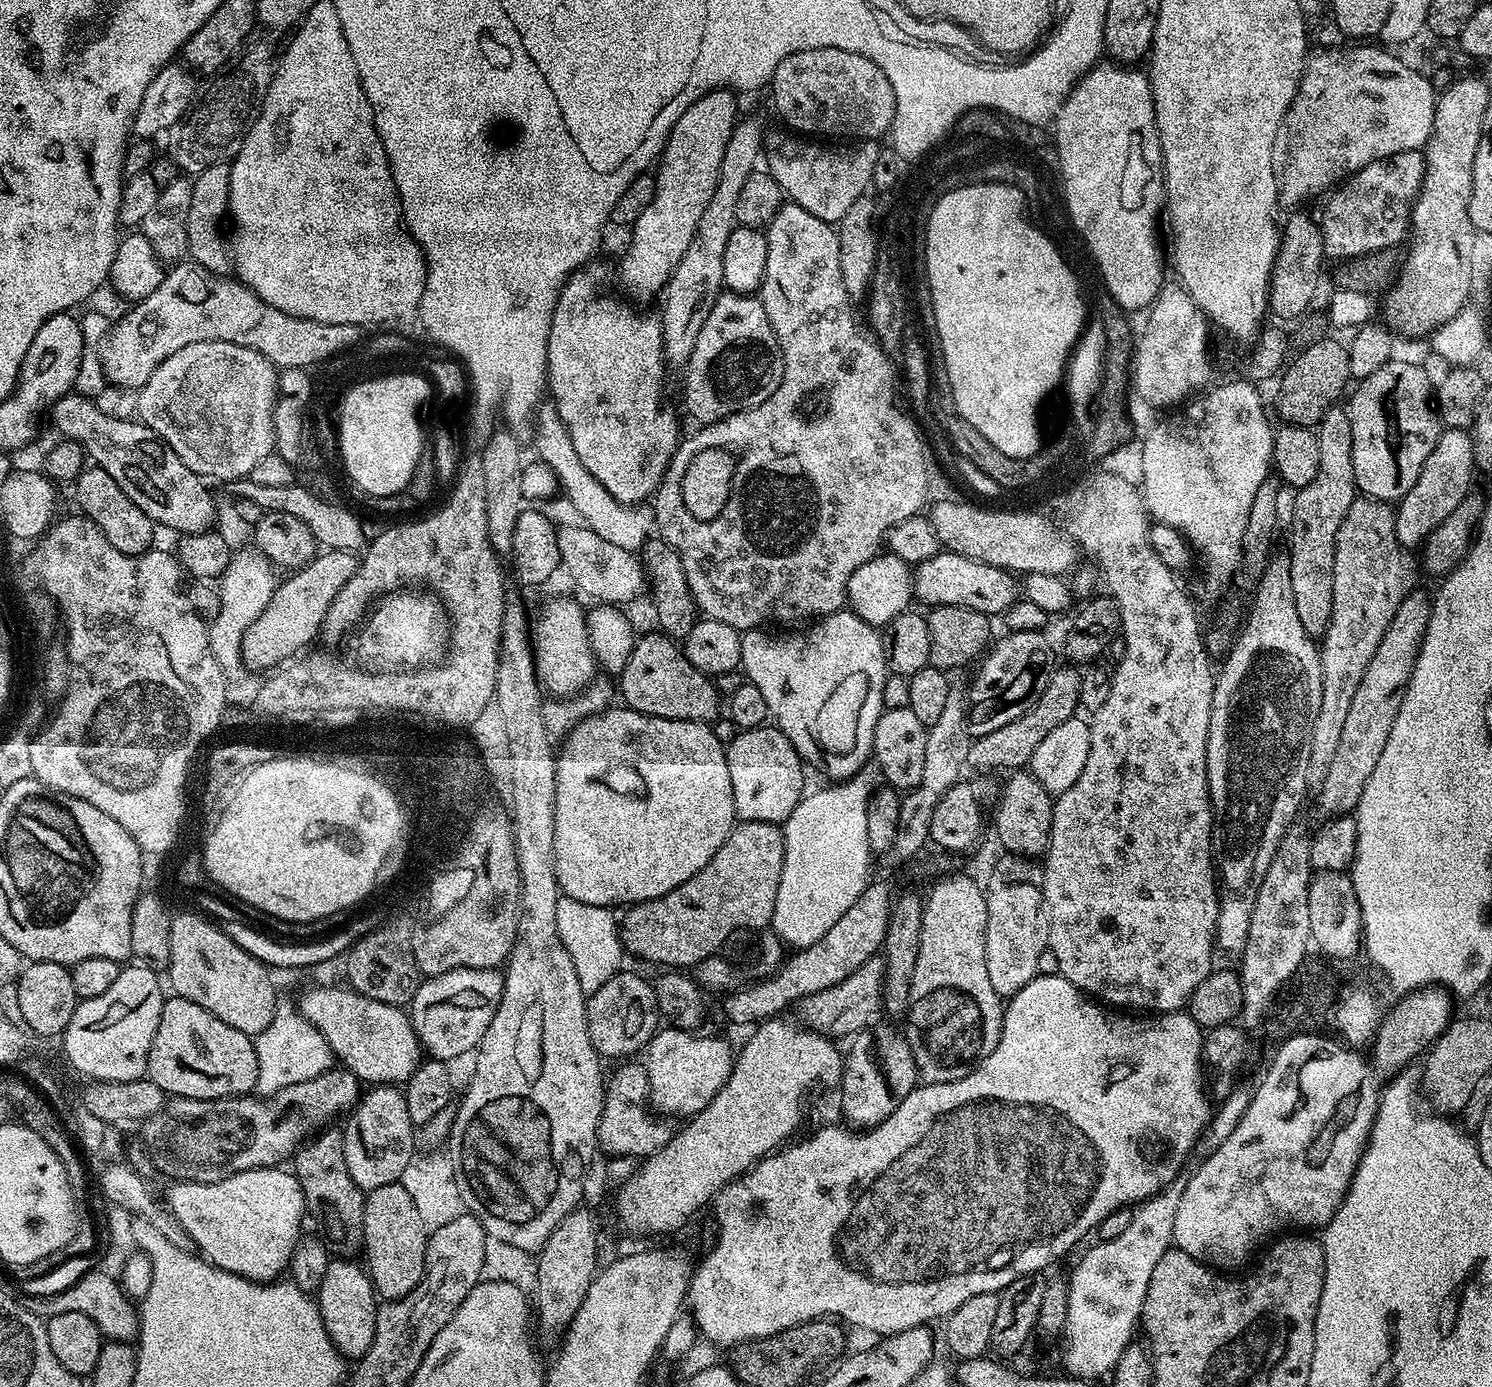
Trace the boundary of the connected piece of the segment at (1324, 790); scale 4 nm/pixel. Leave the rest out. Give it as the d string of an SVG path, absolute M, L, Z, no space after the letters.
M1409 591L1397 606L1393 620L1381 638L1377 652L1370 658L1365 673L1362 674L1361 684L1354 692L1338 748L1331 759L1325 780L1319 784L1322 811L1348 814L1360 801L1370 774L1374 774L1374 766L1378 766L1378 758L1386 746L1386 738L1390 738L1394 718L1404 703L1404 694L1412 679L1416 657L1428 630L1429 615L1429 597L1424 597L1420 592Z

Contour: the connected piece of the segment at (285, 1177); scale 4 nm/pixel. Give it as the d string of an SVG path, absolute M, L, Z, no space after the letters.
M280 1166L255 1168L234 1174L225 1180L213 1184L189 1184L176 1182L168 1192L168 1204L176 1215L175 1223L194 1238L198 1252L209 1264L232 1272L235 1276L244 1276L257 1282L276 1282L289 1271L292 1251L302 1239L300 1227L306 1217L304 1191L291 1171L283 1172Z

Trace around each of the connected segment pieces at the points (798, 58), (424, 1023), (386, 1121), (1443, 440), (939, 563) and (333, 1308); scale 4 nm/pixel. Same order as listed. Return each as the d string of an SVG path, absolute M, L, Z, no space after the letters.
M807 48L806 50L802 50L801 52L795 52L794 54L790 54L786 58L782 58L782 62L778 62L778 70L774 70L774 74L772 75L770 91L772 91L772 100L774 103L776 103L777 110L780 111L782 115L784 115L785 122L789 124L789 126L787 125L787 127L789 129L795 130L797 133L800 133L800 134L812 134L808 132L821 132L821 134L824 135L824 138L832 138L828 136L856 136L852 138L859 138L861 141L864 141L864 142L872 142L872 141L875 141L877 138L880 138L876 136L882 135L883 132L885 135L885 133L887 133L889 129L891 129L892 115L896 113L896 99L894 98L894 86L890 86L890 82L886 78L886 74L884 73L884 71L882 71L881 68L877 64L875 64L875 62L871 60L870 58L866 58L862 54L854 54L850 50L838 50L837 48Z
M495 967L454 968L421 979L415 985L410 1015L429 1057L452 1062L463 1057L467 1048L475 1049L479 1045L504 993L504 977L496 972Z
M376 1086L369 1092L372 1093L369 1096L367 1093L357 1103L354 1111L347 1117L348 1125L342 1128L346 1170L350 1170L350 1178L354 1178L356 1185L365 1194L372 1192L378 1186L394 1184L401 1179L403 1170L409 1166L411 1158L416 1152L417 1141L417 1129L406 1110L406 1102L401 1089L396 1086Z
M1463 428L1445 429L1430 457L1423 463L1418 480L1399 501L1395 511L1395 532L1401 547L1419 547L1450 512L1463 500L1463 494L1476 471L1476 450L1473 435Z
M941 550L934 553L929 560L922 560L915 565L912 574L912 591L917 601L935 606L966 606L979 612L1002 614L1018 599L1018 584L1013 573L971 560L957 552Z
M350 1258L329 1259L328 1269L314 1299L320 1309L326 1334L336 1351L349 1361L359 1361L374 1342L374 1322L378 1307L376 1289L367 1271L361 1265L359 1268Z

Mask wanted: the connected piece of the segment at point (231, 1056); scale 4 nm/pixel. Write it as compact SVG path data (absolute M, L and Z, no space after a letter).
M175 994L169 995L158 1018L158 1030L148 1055L147 1079L157 1084L169 1097L185 1096L213 1100L239 1096L255 1089L258 1061L253 1037L226 1026L202 1006Z

